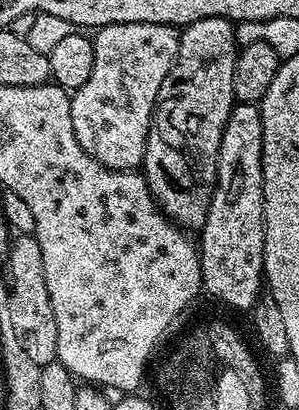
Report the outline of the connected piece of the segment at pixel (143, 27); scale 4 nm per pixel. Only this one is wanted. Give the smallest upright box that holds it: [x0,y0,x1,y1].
[69,22,181,170]

